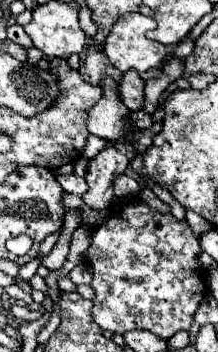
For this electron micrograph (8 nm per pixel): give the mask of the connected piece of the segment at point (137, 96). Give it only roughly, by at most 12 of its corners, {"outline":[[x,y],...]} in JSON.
{"outline":[[127,71],[119,83],[121,99],[129,111],[145,101],[145,81]]}

